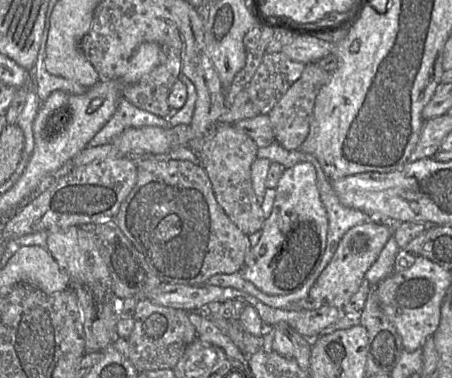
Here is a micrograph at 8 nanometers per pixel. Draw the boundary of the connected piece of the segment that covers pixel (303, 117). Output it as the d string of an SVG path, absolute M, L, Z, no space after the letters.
M316 62L305 65L300 78L289 87L278 103L268 113L275 142L287 150L299 149L310 130L316 97L330 77L331 73L321 68Z

